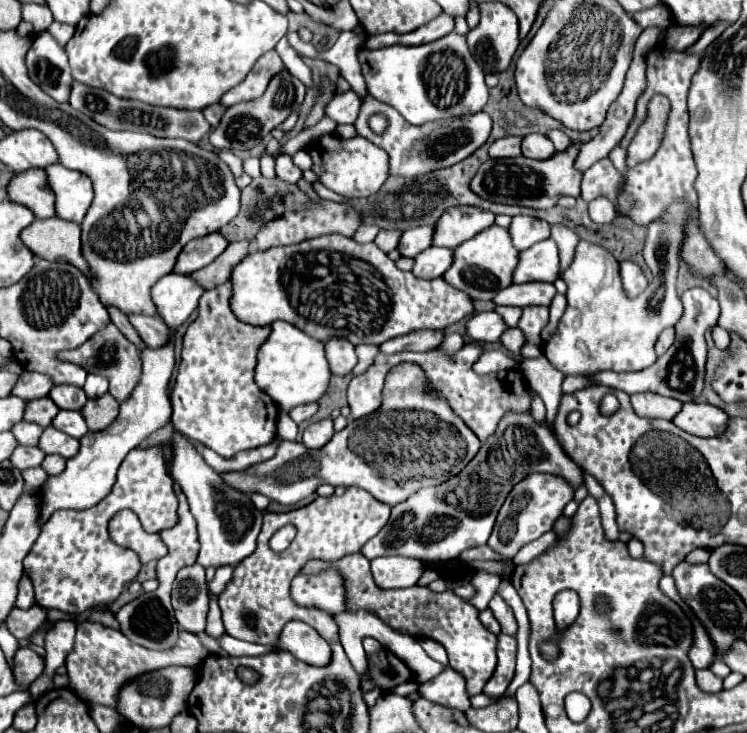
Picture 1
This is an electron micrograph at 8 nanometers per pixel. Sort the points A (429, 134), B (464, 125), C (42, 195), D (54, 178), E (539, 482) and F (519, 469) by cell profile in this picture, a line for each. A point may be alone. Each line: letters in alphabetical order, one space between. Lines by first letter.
A B
C
D
E
F

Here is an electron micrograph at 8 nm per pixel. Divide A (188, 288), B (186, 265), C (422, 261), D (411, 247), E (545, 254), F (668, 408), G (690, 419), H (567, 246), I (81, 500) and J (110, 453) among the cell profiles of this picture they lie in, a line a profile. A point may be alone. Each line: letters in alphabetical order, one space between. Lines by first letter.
A
B
C
D
E
F
G
H
I J

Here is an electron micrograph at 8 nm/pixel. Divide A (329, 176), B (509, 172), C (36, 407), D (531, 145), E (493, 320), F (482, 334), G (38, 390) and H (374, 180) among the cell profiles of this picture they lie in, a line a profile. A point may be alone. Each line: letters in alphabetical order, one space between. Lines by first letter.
A H
B
C
D
E F
G

